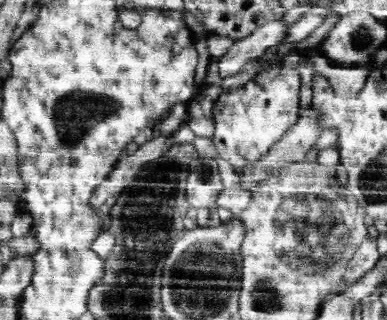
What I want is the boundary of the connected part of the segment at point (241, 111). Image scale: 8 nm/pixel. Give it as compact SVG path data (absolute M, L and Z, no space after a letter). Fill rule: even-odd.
M268 68L257 73L254 78L246 82L244 92L242 86L234 90L224 91L215 101L212 109L214 119L214 136L211 140L215 144L220 157L228 161L237 174L242 175L248 166L262 161L299 122L300 114L300 86L302 78L300 70L290 68Z

